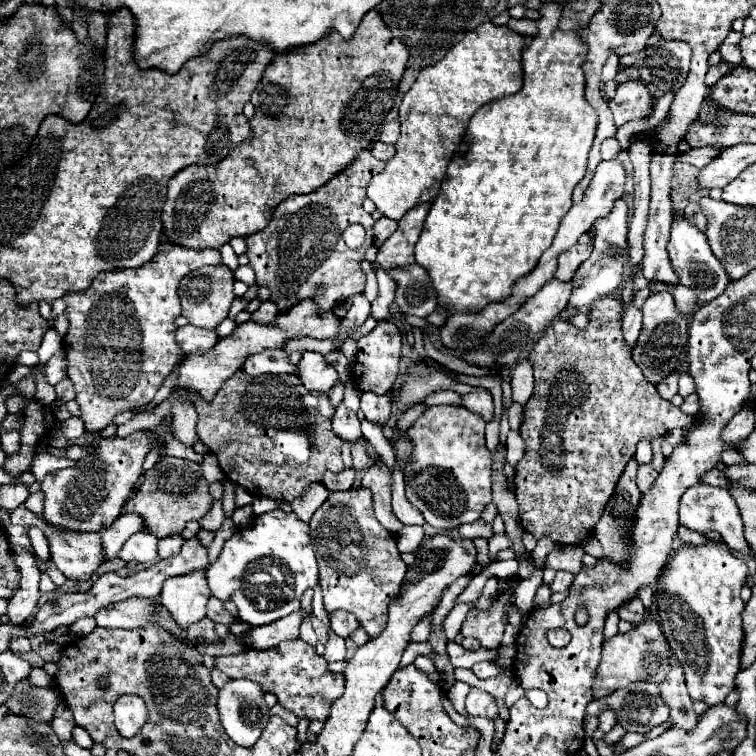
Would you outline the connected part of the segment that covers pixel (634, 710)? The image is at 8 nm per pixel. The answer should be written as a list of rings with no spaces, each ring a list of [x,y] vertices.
[[[649,682],[629,684],[627,688],[619,688],[613,694],[591,702],[587,706],[587,714],[599,716],[605,708],[613,708],[617,712],[617,724],[621,724],[627,732],[645,734],[669,720],[669,706],[663,702],[659,686]]]

